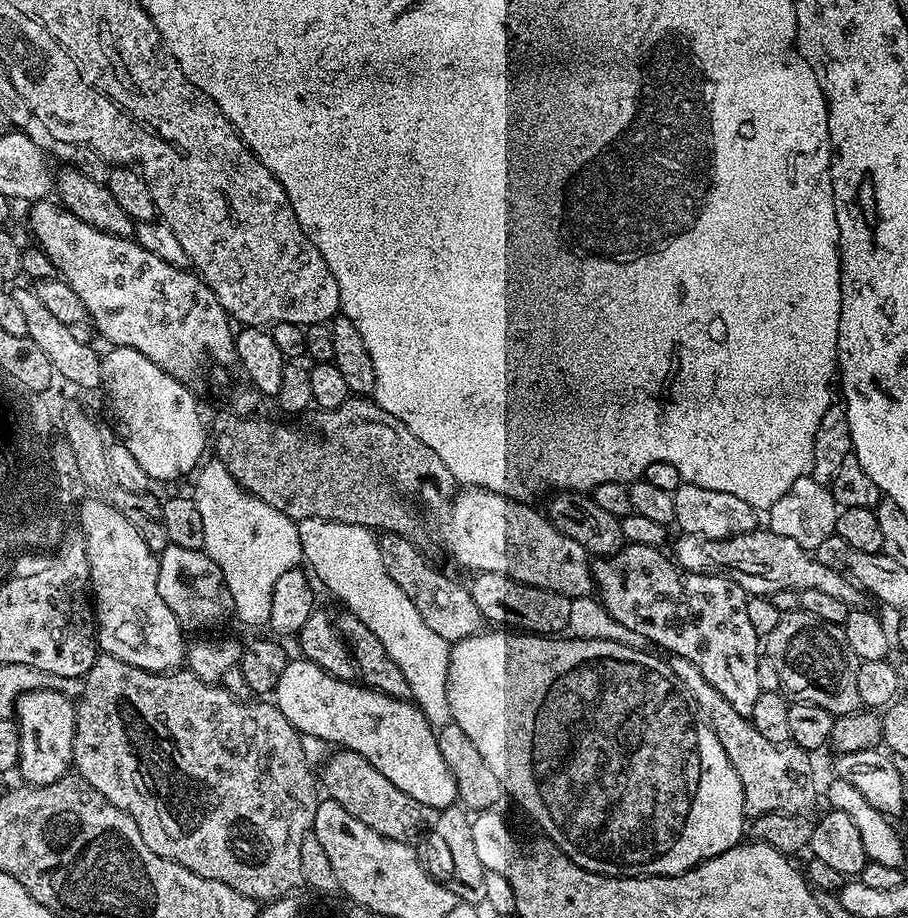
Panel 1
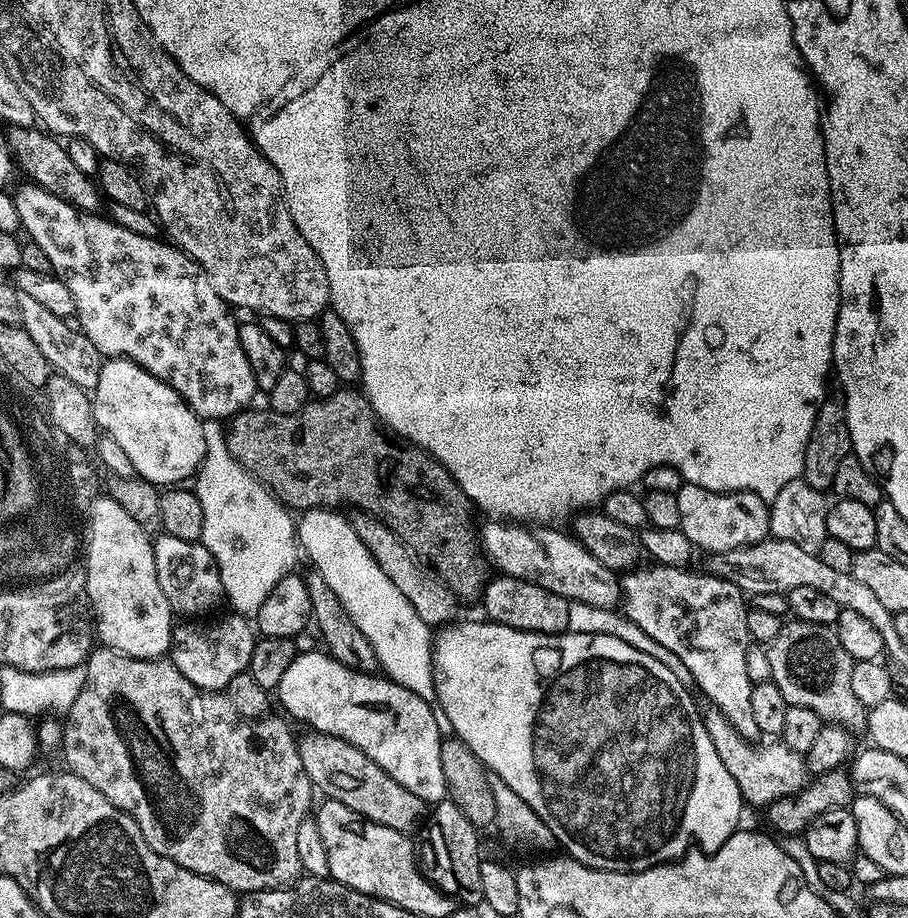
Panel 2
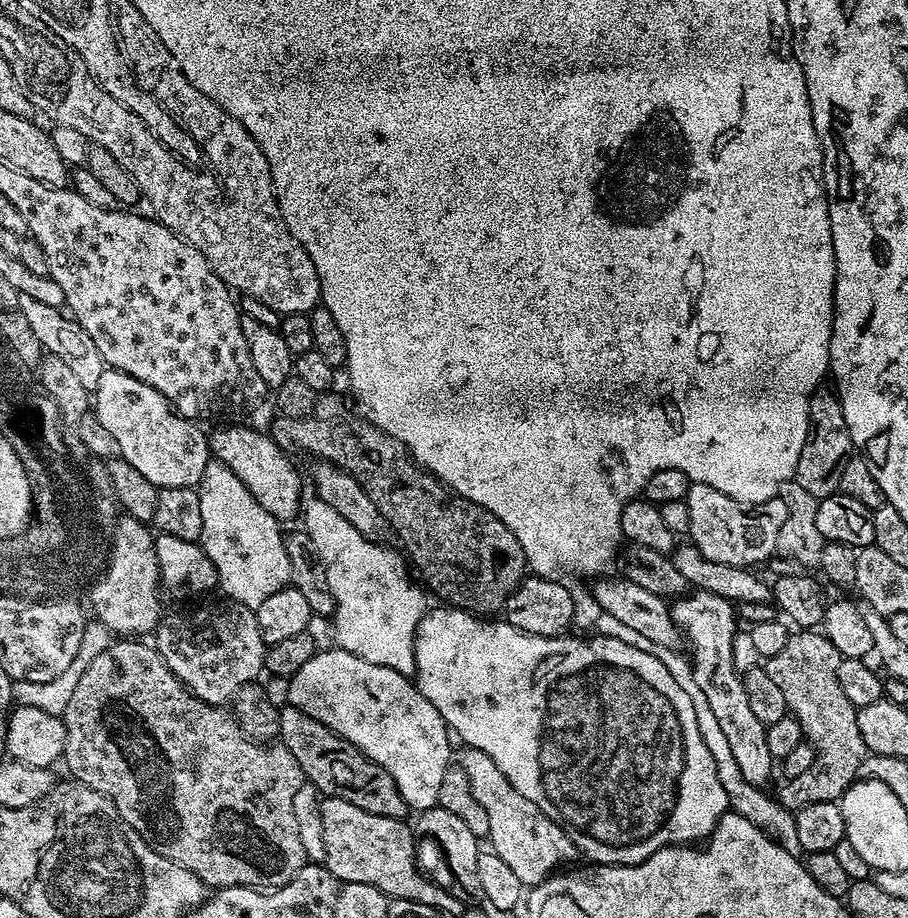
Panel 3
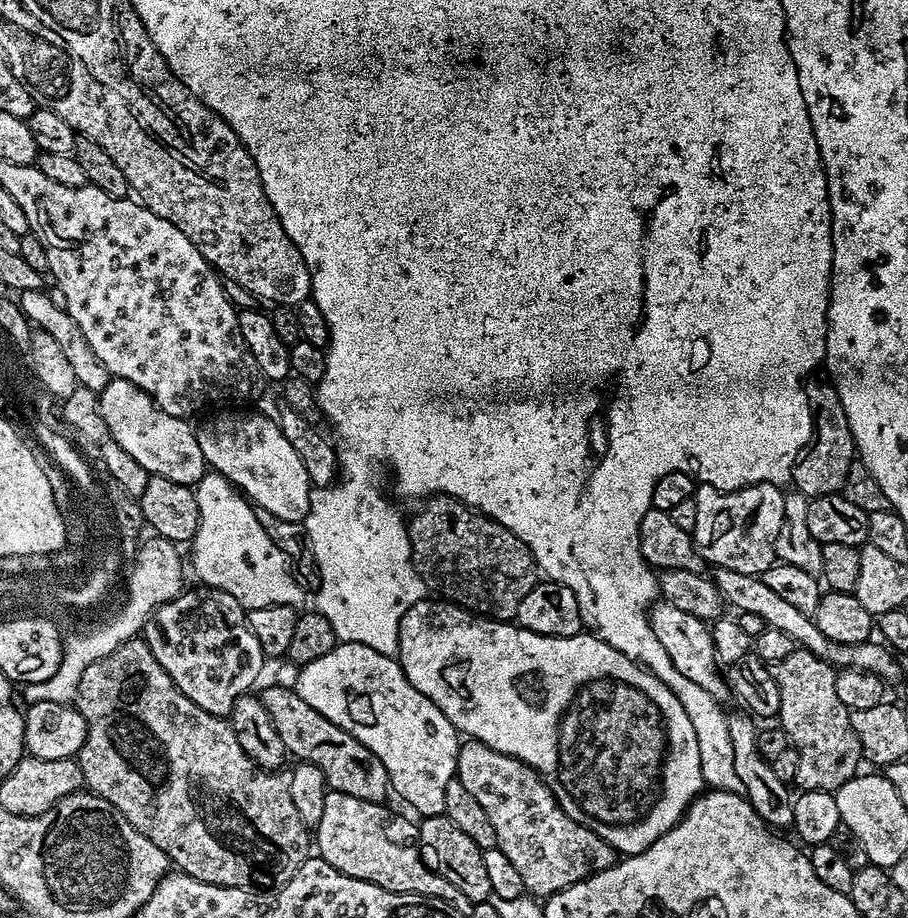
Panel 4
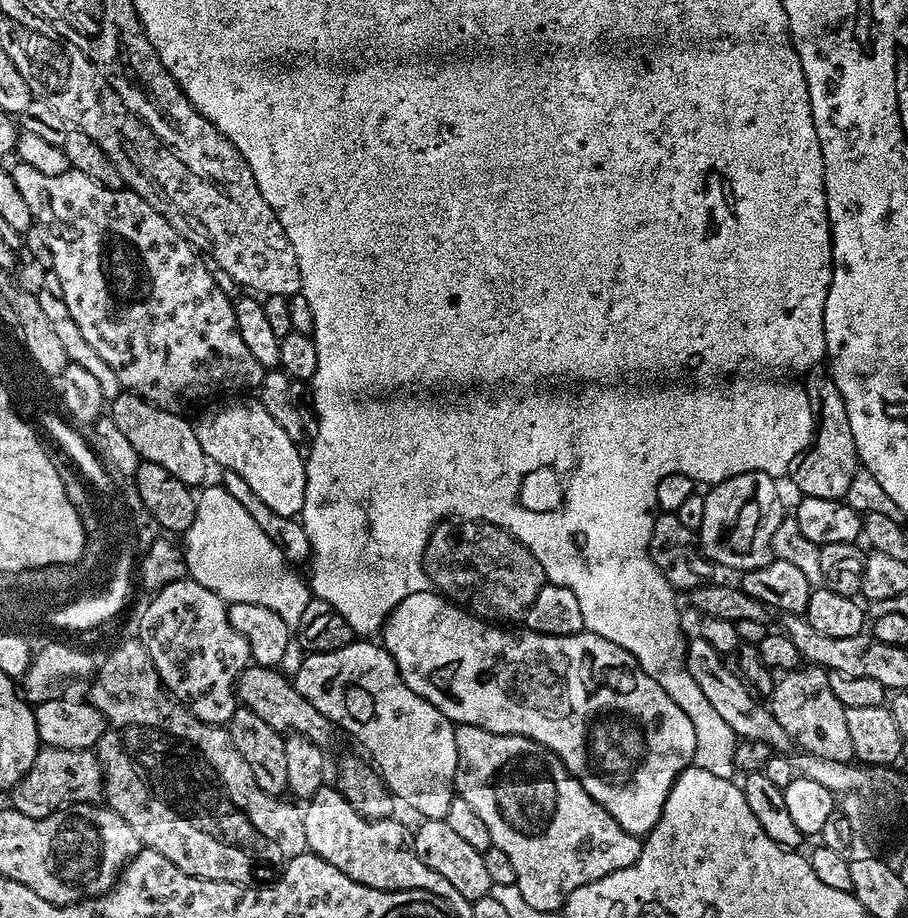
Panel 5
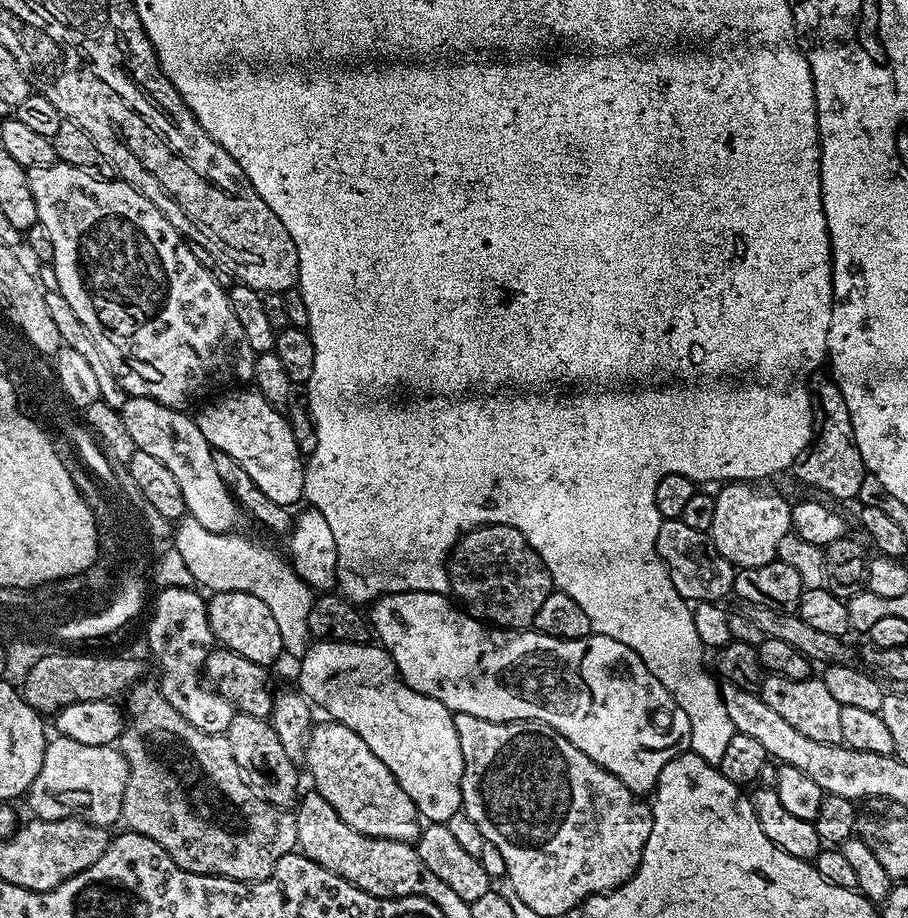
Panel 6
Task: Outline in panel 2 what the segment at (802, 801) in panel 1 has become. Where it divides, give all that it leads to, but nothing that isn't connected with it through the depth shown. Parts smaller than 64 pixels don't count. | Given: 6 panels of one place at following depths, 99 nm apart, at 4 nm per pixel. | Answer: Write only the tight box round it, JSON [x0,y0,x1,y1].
[703,714,809,806]

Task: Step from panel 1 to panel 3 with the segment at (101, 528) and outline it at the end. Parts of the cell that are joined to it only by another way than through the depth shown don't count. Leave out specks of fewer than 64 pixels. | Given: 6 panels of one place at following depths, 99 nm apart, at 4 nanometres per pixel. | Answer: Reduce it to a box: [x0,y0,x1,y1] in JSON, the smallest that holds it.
[91,514,162,638]

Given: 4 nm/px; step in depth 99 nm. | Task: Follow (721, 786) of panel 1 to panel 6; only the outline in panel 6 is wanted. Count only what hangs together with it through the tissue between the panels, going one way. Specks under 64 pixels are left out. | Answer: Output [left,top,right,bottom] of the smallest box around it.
[370,592,690,794]

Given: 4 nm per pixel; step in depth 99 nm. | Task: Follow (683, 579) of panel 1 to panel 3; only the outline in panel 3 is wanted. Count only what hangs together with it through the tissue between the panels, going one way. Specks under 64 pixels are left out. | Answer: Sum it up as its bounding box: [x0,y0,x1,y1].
[670,590,774,789]

